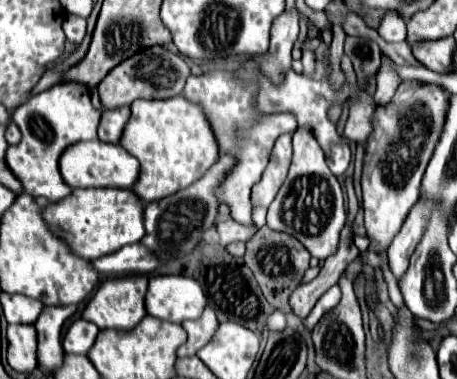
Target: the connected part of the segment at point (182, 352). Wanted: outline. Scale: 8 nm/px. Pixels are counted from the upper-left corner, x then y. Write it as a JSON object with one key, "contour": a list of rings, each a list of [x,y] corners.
{"contour":[[[207,307],[199,319],[183,321],[183,329],[187,331],[187,341],[177,349],[177,357],[191,357],[195,355],[203,345],[209,343],[209,339],[215,335],[219,321],[215,317],[215,311]]]}

